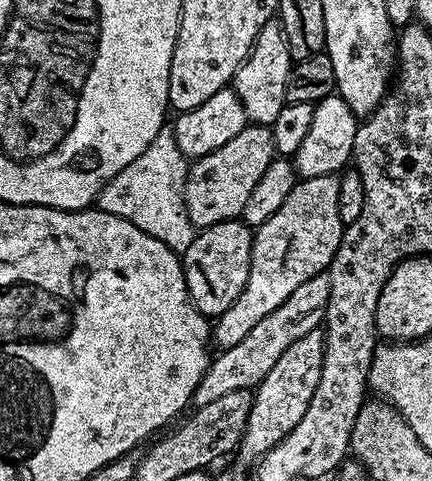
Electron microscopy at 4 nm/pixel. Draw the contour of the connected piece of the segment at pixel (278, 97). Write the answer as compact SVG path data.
M280 20L269 21L259 31L252 51L247 55L245 62L237 68L237 74L231 82L232 89L239 95L239 103L243 103L245 116L252 124L271 126L275 123L279 111L287 104L285 100L287 79L294 64Z

